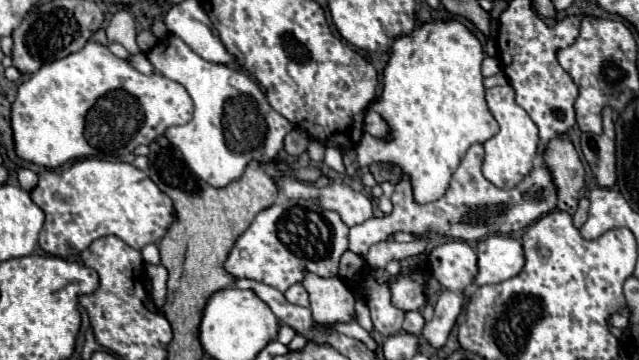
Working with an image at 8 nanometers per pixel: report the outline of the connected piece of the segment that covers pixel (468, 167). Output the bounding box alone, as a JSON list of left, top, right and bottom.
[350,144,556,256]

